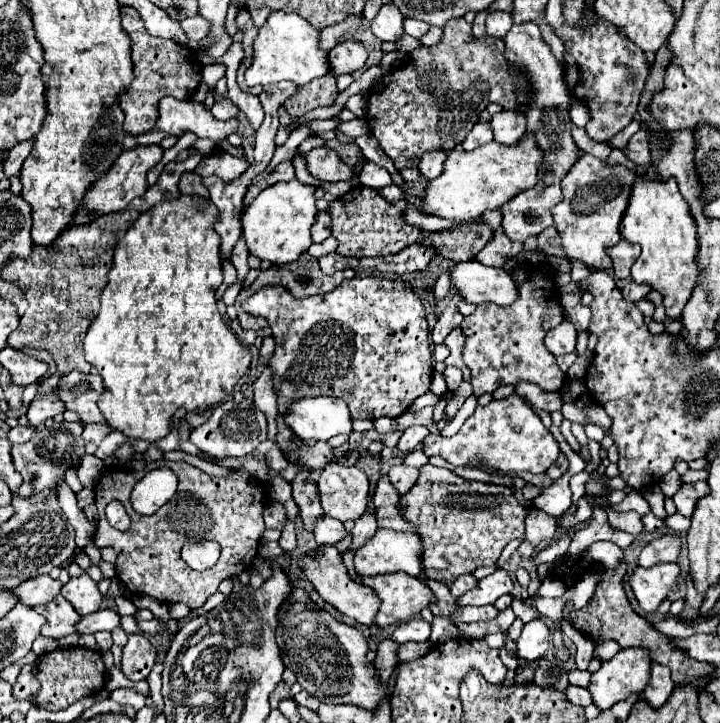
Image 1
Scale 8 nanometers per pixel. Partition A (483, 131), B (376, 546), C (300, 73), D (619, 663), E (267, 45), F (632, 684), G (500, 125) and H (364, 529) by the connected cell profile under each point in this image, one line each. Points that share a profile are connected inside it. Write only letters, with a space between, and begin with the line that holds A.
A
B
C E
D F
G
H

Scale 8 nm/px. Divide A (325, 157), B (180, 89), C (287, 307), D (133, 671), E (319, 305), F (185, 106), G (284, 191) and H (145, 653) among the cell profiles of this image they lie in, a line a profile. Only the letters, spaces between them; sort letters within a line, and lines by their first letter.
A
B
C E
D H
F
G

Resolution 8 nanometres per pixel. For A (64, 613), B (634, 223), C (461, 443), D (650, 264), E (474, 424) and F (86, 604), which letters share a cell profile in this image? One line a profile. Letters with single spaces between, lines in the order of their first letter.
A
B D
C E
F

